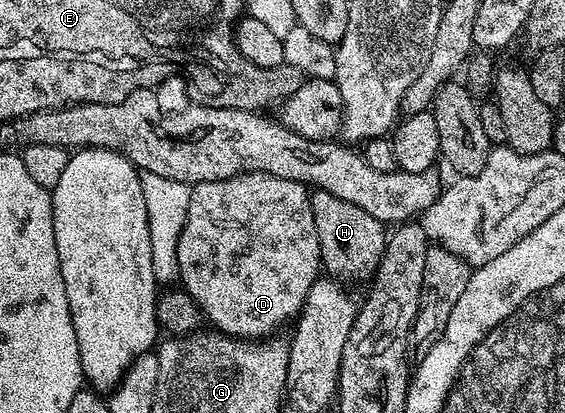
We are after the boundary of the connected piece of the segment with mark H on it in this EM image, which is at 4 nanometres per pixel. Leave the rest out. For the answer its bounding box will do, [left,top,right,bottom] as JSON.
[314,194,388,279]

